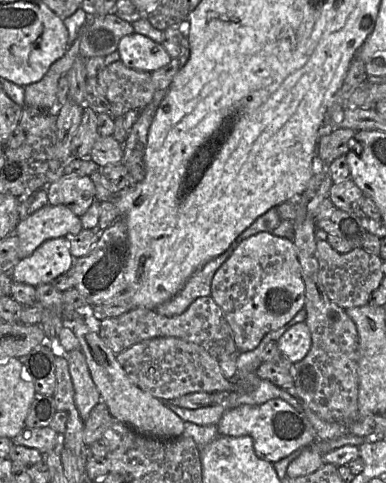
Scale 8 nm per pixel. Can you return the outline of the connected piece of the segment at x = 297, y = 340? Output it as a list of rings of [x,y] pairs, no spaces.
[[[305,322],[289,327],[276,341],[282,356],[292,364],[301,361],[309,352],[312,344],[311,333]]]

